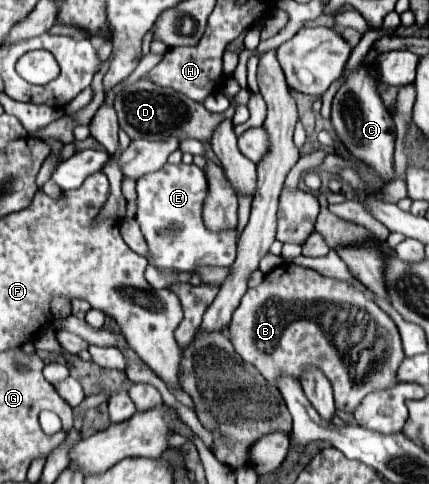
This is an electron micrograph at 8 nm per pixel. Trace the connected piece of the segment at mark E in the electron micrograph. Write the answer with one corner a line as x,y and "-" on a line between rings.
166,165
160,171
144,175
138,185
136,221
150,247
150,263
156,267
172,267
192,271
200,265
232,265
237,254
237,231
214,235
204,227
202,203
206,199
206,173
196,165

